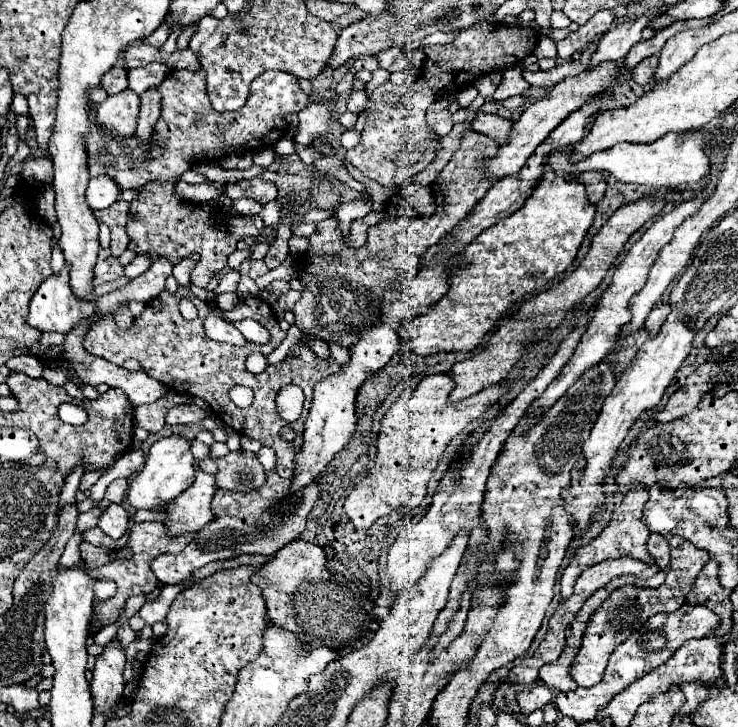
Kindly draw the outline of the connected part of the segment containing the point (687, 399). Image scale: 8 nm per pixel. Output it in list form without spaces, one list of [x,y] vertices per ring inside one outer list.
[[[709,360],[699,366],[697,372],[688,376],[685,385],[669,396],[667,406],[663,410],[653,412],[653,420],[669,422],[669,420],[675,420],[675,418],[691,412],[697,406],[697,402],[703,398],[703,394],[707,394],[711,390],[711,386],[715,382],[713,371],[720,368],[721,364],[717,360]]]

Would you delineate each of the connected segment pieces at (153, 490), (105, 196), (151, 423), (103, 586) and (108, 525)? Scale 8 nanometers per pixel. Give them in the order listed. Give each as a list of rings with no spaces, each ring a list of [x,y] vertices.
[[[167,436],[163,440],[157,440],[147,454],[147,460],[143,464],[143,470],[129,482],[127,488],[127,502],[135,510],[157,510],[161,506],[171,504],[183,490],[191,486],[195,480],[195,468],[193,468],[193,456],[189,452],[191,442],[181,436]]]
[[[97,176],[89,180],[87,186],[87,204],[91,210],[103,210],[109,208],[113,202],[119,200],[119,186],[115,186],[113,178]]]
[[[169,392],[165,398],[161,398],[159,402],[153,404],[143,404],[135,408],[135,424],[145,428],[147,432],[159,432],[165,426],[165,414],[167,410],[171,410],[177,404],[183,402],[191,402],[189,396],[179,396],[175,392]]]
[[[101,580],[101,582],[95,582],[95,598],[99,600],[105,600],[105,598],[111,598],[115,594],[115,582],[109,582],[109,580]]]
[[[109,504],[101,516],[99,516],[99,522],[97,526],[111,538],[121,538],[123,534],[127,534],[127,526],[129,526],[129,518],[127,518],[127,512],[121,504]]]

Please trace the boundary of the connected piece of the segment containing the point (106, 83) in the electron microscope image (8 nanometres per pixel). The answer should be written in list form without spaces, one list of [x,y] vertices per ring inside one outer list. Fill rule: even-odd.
[[[115,66],[111,68],[105,78],[103,78],[103,90],[113,96],[113,94],[119,94],[127,88],[127,70],[123,66]]]

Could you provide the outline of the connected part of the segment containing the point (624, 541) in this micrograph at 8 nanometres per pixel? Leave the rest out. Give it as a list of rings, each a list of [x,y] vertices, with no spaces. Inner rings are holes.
[[[637,486],[635,490],[629,490],[629,492],[625,494],[623,502],[619,504],[619,508],[611,514],[611,520],[609,520],[609,524],[605,526],[605,530],[603,530],[597,538],[593,538],[589,544],[577,548],[575,556],[571,558],[569,566],[565,568],[565,572],[563,572],[563,576],[561,576],[561,598],[563,598],[563,600],[565,600],[565,598],[571,598],[571,594],[573,594],[573,584],[575,584],[577,576],[579,576],[585,568],[589,568],[589,566],[593,566],[593,564],[599,564],[599,562],[609,560],[609,558],[621,558],[621,556],[631,556],[631,558],[643,560],[643,562],[647,562],[647,564],[653,564],[653,558],[649,556],[649,552],[647,552],[647,548],[645,548],[645,542],[647,542],[647,538],[649,538],[649,530],[647,530],[647,526],[641,522],[641,510],[643,510],[643,504],[645,504],[647,500],[649,500],[649,496],[647,496],[647,488],[645,488],[645,486]]]

